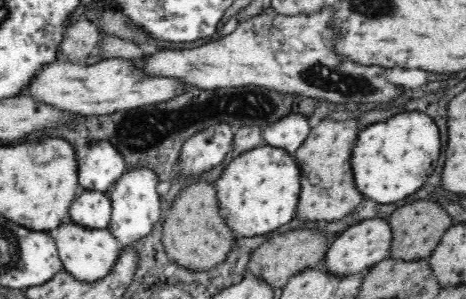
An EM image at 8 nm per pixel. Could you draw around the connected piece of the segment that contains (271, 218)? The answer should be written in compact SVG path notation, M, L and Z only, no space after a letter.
M269 145L258 146L231 160L221 178L213 183L227 226L243 237L266 238L269 232L293 220L302 185L300 168L292 153Z

